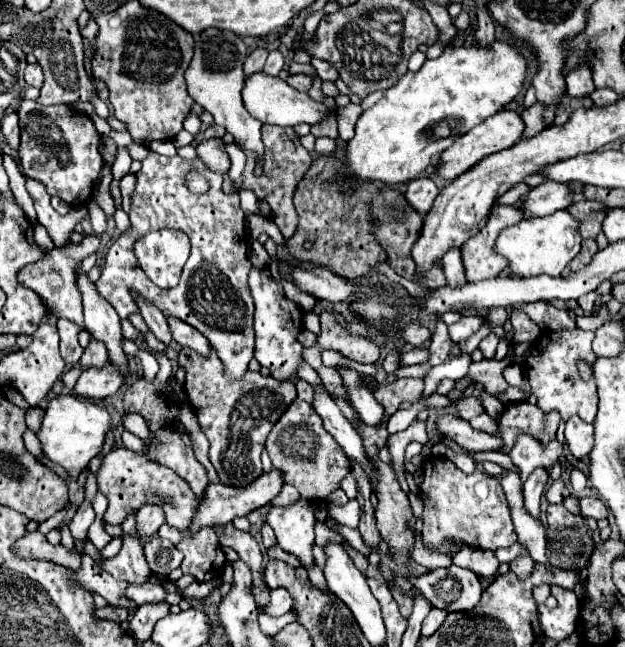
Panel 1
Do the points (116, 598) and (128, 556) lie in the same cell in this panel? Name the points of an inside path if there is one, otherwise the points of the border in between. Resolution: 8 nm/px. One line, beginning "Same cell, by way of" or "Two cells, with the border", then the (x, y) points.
Two cells, with the border (83, 555), (88, 554), (100, 568), (104, 569), (104, 572), (111, 574), (118, 580), (125, 580), (125, 583), (130, 583), (131, 585)

